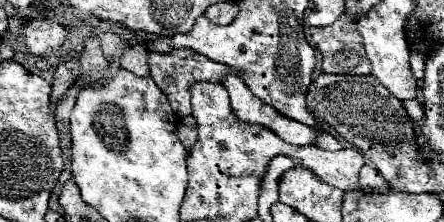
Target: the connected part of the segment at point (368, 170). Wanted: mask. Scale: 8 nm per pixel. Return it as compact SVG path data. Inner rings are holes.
M364 165L360 171L360 187L364 191L374 191L374 193L390 193L390 187L386 187L386 181L382 179L380 173L376 177L376 169L372 165Z

